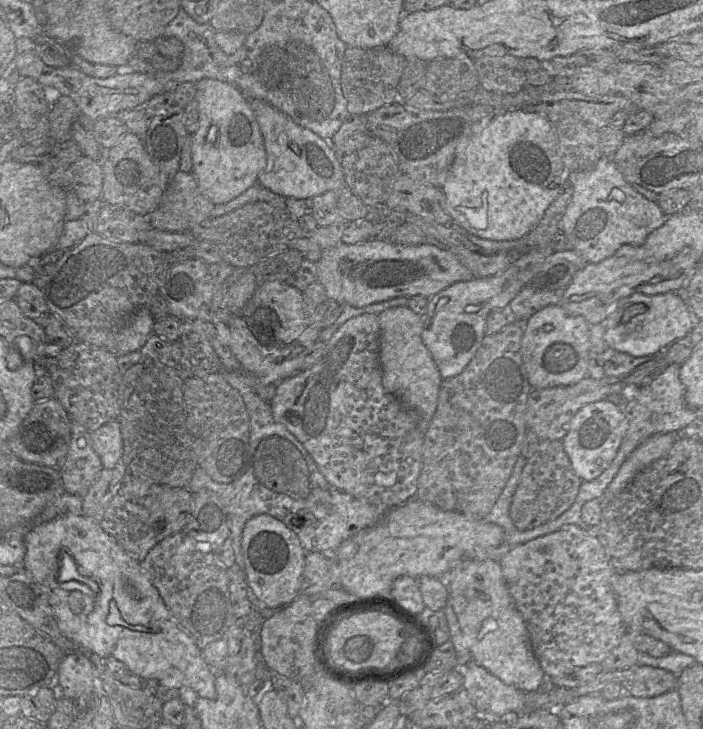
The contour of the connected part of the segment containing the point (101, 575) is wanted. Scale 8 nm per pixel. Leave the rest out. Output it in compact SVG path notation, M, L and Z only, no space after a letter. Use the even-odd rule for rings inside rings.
M65 514L46 521L35 524L25 535L25 557L22 563L24 570L41 586L43 591L48 595L50 605L53 609L58 628L60 632L70 641L77 644L79 647L88 650L91 653L98 655L101 658L115 659L125 664L131 674L137 675L142 679L155 679L159 684L169 688L180 689L189 687L194 690L199 697L214 698L216 696L215 678L216 671L212 669L202 655L202 650L196 645L195 640L184 631L173 618L171 612L166 607L164 601L159 595L159 592L152 584L148 574L141 567L140 563L132 558L117 542L107 534L99 525L99 521L88 518L82 515ZM60 573L67 573L72 580L69 582L60 581ZM75 582L79 585L86 586L93 591L93 595L86 595L75 588Z

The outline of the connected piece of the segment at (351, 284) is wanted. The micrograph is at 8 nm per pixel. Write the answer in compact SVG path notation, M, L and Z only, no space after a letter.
M370 239L325 250L317 262L316 282L322 285L332 302L360 308L397 297L431 298L454 283L473 278L472 272L448 249Z

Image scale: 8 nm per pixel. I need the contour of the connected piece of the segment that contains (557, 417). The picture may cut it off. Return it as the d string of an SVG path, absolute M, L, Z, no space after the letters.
M664 351L652 356L652 359L648 362L638 366L629 374L622 377L605 376L600 379L592 379L590 377L585 377L576 384L570 386L556 386L545 389L532 389L529 393L527 409L526 409L526 423L528 430L533 431L541 441L546 440L562 440L567 434L569 423L574 415L583 406L593 403L596 401L607 400L610 395L622 394L624 398L624 389L628 385L643 385L647 384L647 381L652 380L659 372L661 372L666 367Z

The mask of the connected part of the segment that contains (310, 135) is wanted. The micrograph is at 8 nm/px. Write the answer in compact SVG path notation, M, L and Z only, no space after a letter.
M257 98L249 99L259 124L267 155L267 164L257 184L283 197L309 199L327 191L346 187L340 156L336 149L314 132L293 122L269 104Z

